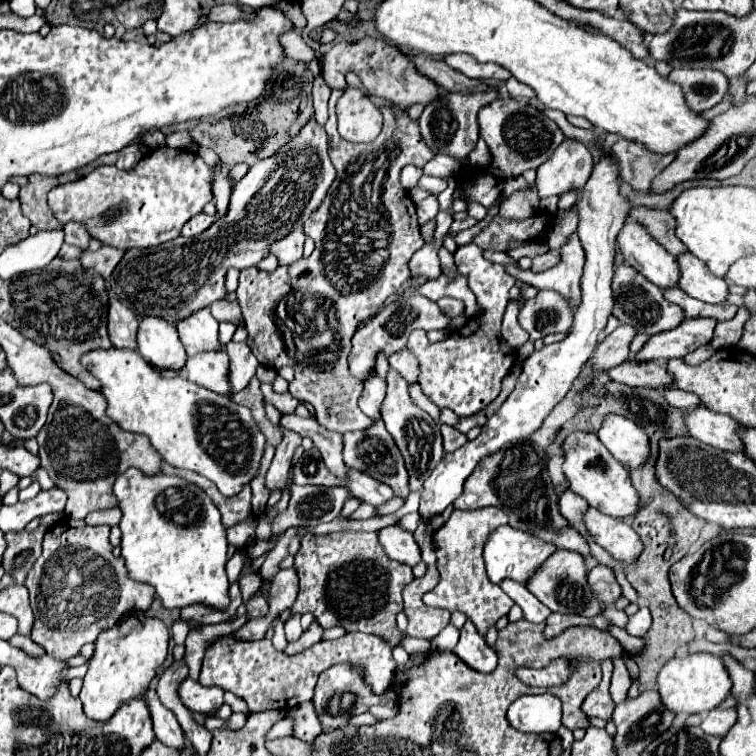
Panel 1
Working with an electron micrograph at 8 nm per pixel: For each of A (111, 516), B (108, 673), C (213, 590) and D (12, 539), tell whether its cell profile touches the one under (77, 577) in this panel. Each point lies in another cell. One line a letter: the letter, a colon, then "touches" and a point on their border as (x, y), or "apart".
A: touches (96, 525)
B: touches (119, 621)
C: touches (137, 580)
D: touches (42, 547)

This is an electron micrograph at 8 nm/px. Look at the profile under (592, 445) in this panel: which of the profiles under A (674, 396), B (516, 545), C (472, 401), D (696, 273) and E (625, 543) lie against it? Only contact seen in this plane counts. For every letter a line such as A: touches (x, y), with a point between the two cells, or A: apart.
A: apart
B: apart
C: apart
D: apart
E: touches (606, 514)

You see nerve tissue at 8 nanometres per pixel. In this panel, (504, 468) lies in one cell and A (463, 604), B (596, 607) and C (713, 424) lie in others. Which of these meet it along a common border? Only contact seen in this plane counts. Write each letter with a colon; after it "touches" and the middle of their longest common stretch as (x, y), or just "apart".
A: touches (486, 506)
B: touches (572, 551)
C: apart

